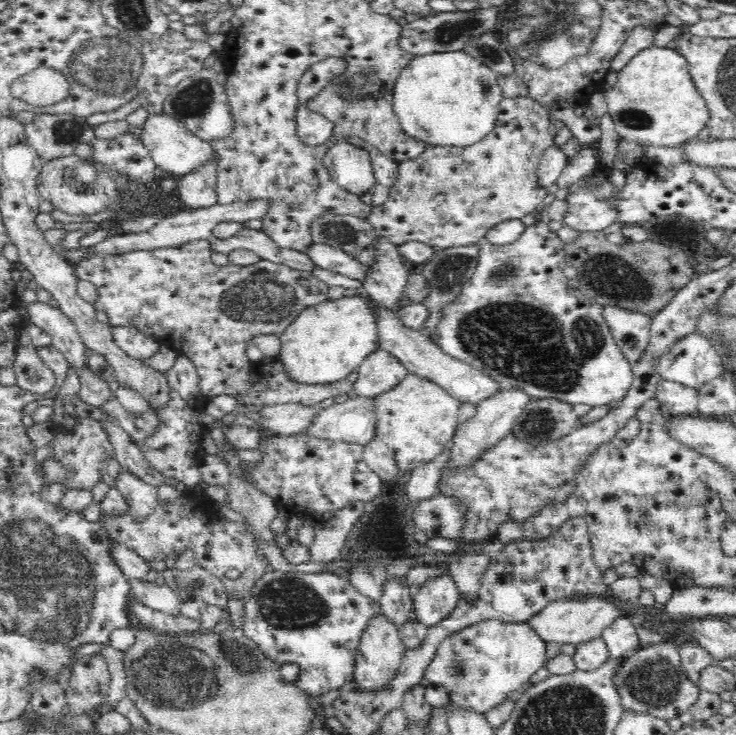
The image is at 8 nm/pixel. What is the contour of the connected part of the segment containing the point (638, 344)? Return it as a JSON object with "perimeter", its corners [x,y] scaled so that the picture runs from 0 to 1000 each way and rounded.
{"perimeter":[[[818,415],[818,434],[856,494],[863,494],[882,468],[887,430],[867,422]]]}

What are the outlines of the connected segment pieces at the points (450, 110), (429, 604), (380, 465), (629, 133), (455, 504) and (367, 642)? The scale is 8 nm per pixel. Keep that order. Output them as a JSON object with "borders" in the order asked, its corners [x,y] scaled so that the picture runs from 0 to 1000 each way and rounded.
{"borders":[[[[632,68],[628,69],[609,69],[609,71],[594,71],[584,73],[573,73],[564,76],[546,95],[541,109],[537,112],[537,120],[534,124],[534,139],[535,151],[543,163],[546,176],[554,184],[560,184],[571,192],[583,193],[587,196],[613,196],[614,199],[636,199],[636,196],[644,196],[649,190],[659,188],[660,182],[666,181],[666,177],[671,173],[674,158],[678,155],[677,141],[682,136],[681,121],[678,117],[679,106],[677,102],[663,93],[652,80],[639,76]]],[[[613,784],[579,792],[563,811],[558,839],[579,852],[594,850],[620,829],[624,807]]],[[[556,507],[530,531],[505,539],[505,546],[508,596],[492,605],[492,623],[520,654],[533,656],[538,656],[542,639],[558,641],[598,618],[606,601],[614,601],[628,548],[611,539],[596,522],[561,507]]],[[[906,64],[871,68],[840,98],[833,120],[821,127],[844,189],[875,199],[929,197],[947,188],[967,163],[965,147],[943,116],[932,82]]],[[[590,673],[561,691],[564,716],[583,732],[621,732],[630,687],[622,679]]],[[[519,833],[507,837],[497,846],[486,873],[486,880],[481,887],[481,927],[485,929],[485,936],[505,939],[505,936],[514,936],[514,933],[522,933],[524,928],[530,928],[530,922],[535,920],[535,914],[543,906],[552,887],[553,883],[545,873],[541,852],[519,837]]]]}

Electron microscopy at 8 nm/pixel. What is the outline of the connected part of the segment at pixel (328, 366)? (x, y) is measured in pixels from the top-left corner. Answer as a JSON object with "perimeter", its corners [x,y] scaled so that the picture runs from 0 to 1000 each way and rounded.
{"perimeter":[[[470,401],[462,408],[443,408],[427,416],[418,416],[376,456],[380,464],[378,493],[395,520],[417,524],[448,522],[469,517],[485,503],[492,490],[515,472],[514,450],[508,426],[500,412],[486,401]]]}

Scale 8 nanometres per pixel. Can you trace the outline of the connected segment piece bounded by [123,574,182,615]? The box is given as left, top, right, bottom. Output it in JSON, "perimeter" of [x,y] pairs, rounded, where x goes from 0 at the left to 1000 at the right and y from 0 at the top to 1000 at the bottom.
{"perimeter":[[[167,781],[175,799],[178,816],[193,819],[208,830],[242,837],[247,816],[226,795],[217,797],[209,792],[201,792],[193,786],[179,786]]]}

